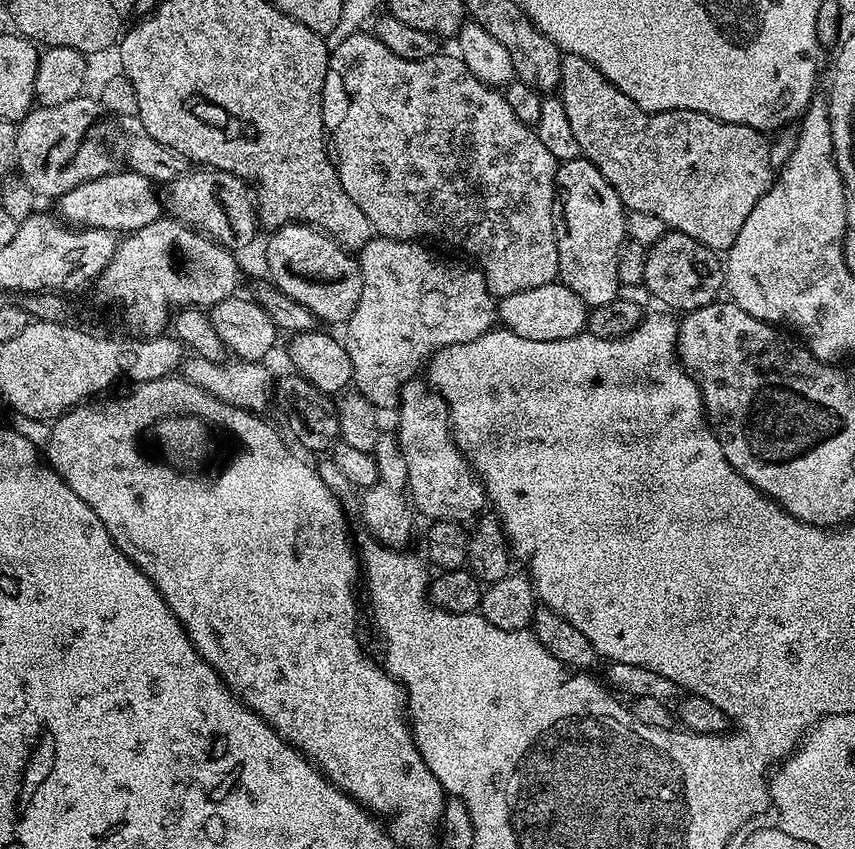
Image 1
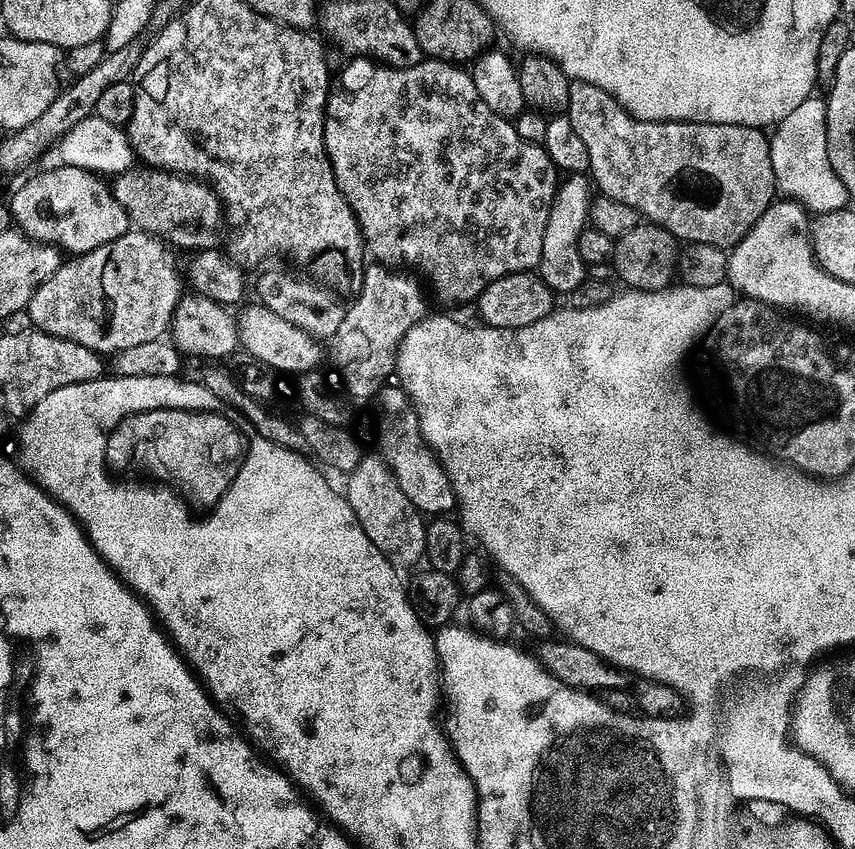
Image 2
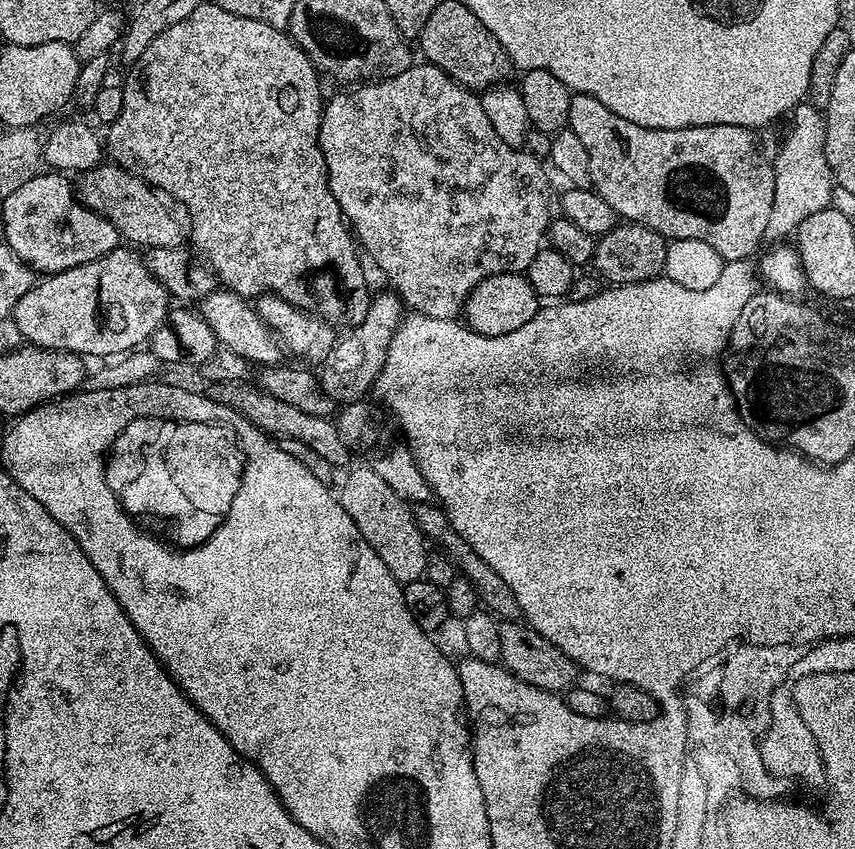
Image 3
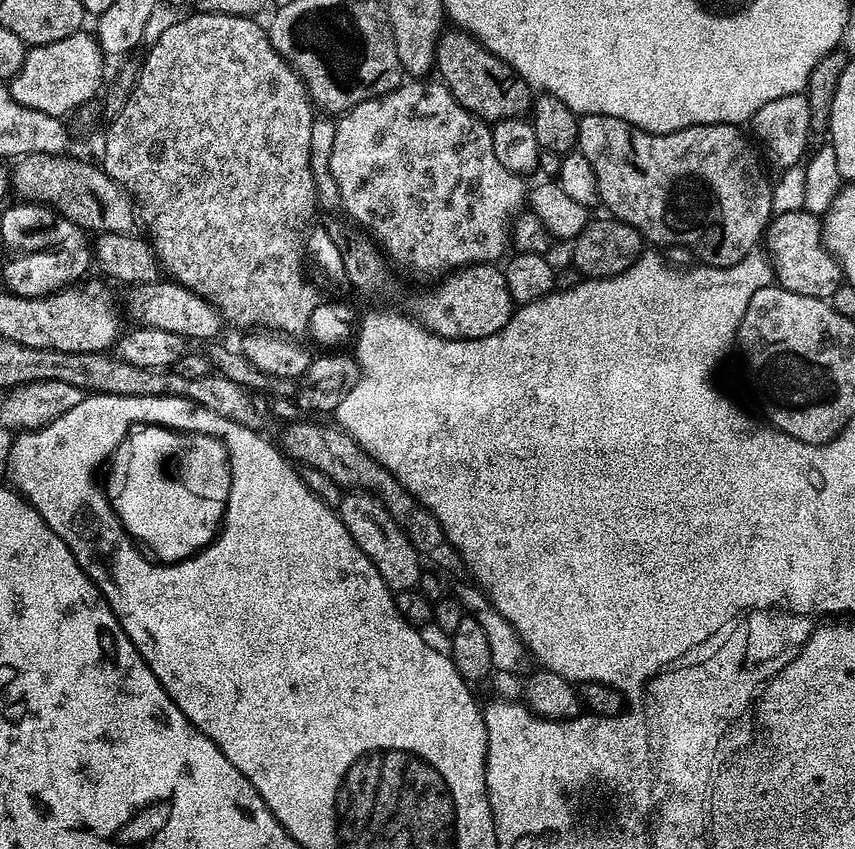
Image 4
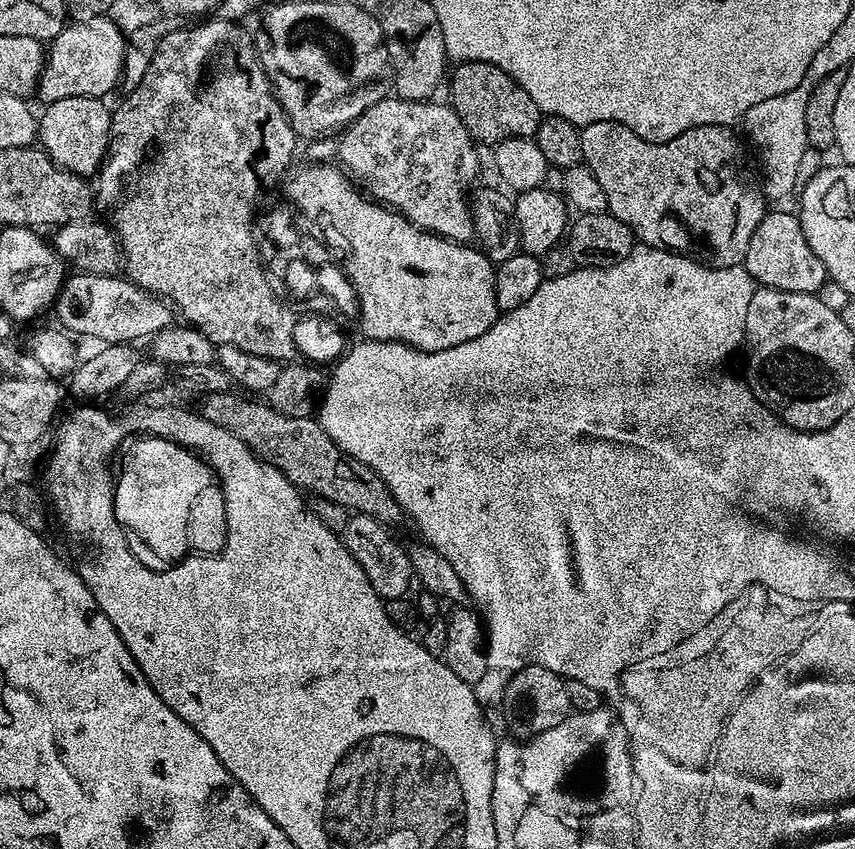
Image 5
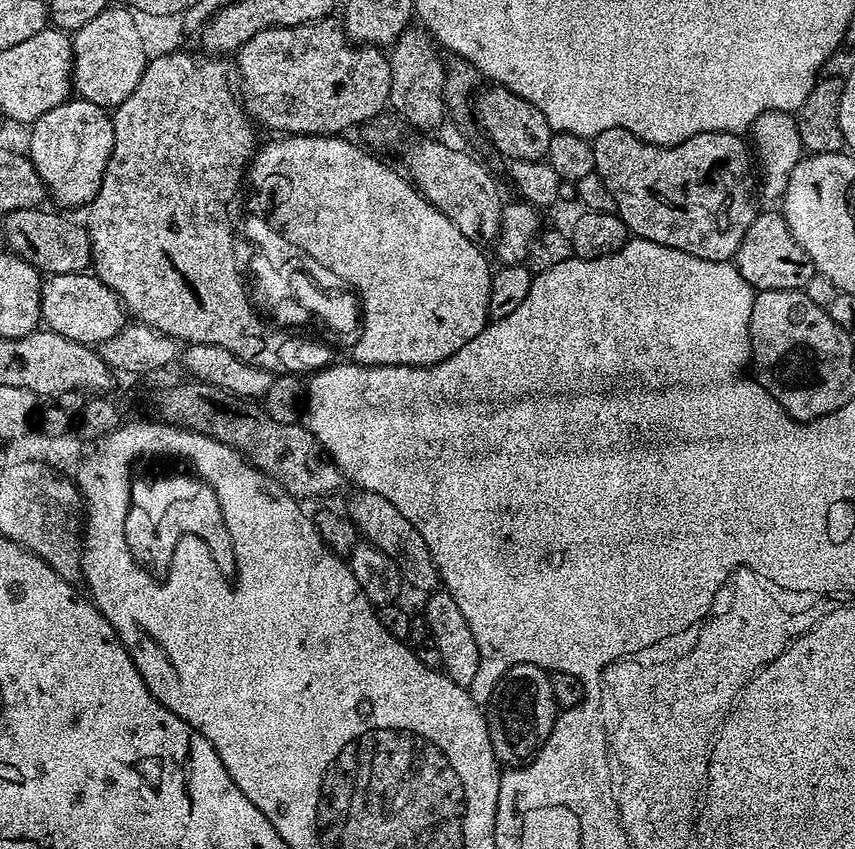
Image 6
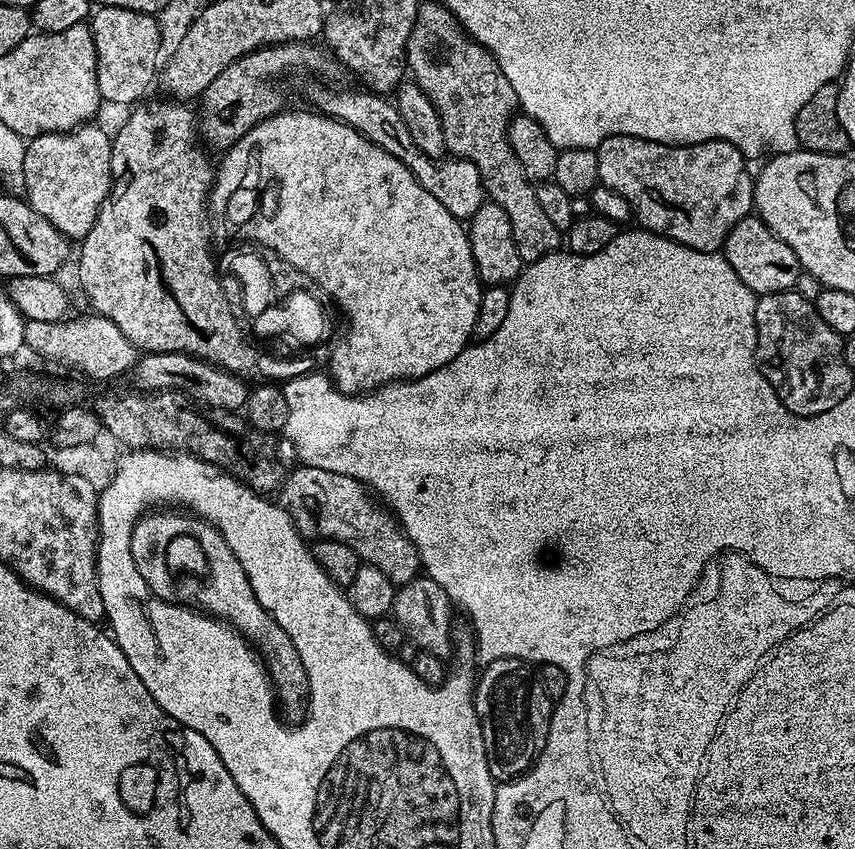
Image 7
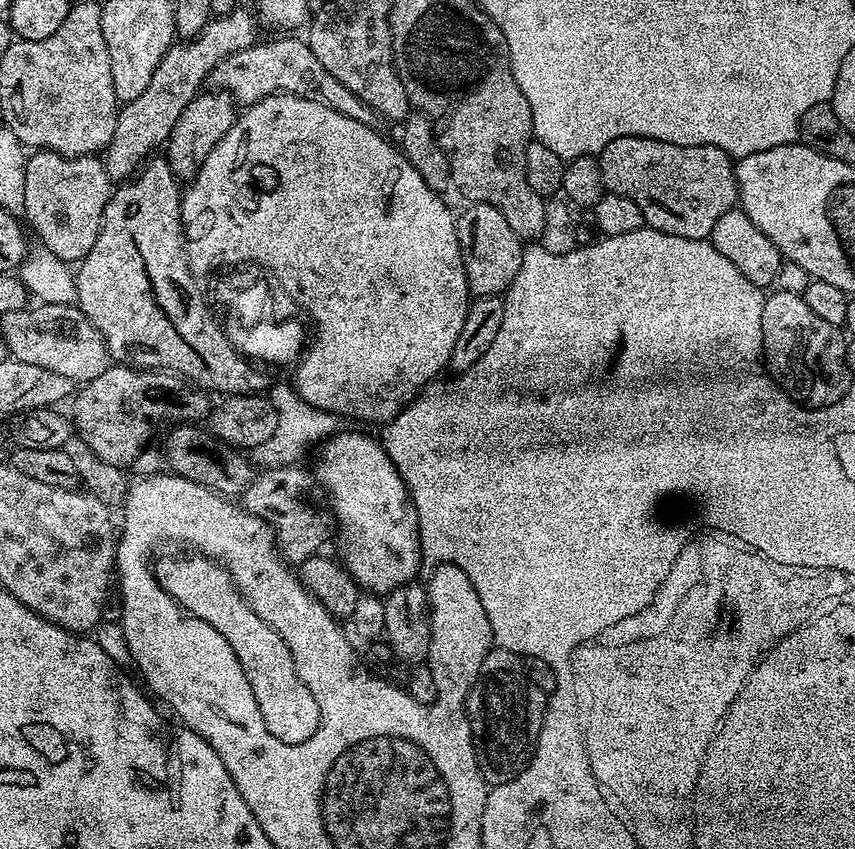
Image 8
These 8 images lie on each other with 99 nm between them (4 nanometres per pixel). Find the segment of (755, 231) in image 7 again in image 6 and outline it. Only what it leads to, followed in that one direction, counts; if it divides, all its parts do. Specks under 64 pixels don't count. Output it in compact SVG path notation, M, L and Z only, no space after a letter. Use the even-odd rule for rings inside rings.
M757 211L754 222L750 222L750 230L746 230L746 238L742 238L742 246L738 246L734 263L742 278L746 278L748 285L756 292L802 290L816 273L810 254L798 246L794 234L790 234L790 226L786 226L779 211Z

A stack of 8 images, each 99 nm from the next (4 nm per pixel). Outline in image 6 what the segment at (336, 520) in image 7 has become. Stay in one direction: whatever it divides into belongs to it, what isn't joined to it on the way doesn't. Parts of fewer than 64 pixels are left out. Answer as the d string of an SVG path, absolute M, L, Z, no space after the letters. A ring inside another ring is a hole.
M356 490L356 493L348 500L348 510L346 516L355 524L359 535L367 543L373 544L382 554L389 556L400 568L400 574L404 578L404 583L410 589L417 588L423 594L434 592L440 584L440 575L437 567L434 566L433 555L430 554L426 538L410 526L409 520L398 510L398 506L386 502L382 494L374 494L367 490Z

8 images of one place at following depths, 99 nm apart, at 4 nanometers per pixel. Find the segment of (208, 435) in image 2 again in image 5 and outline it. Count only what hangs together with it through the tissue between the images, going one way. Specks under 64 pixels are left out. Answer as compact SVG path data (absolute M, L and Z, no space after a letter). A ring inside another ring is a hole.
M144 434L133 439L127 448L128 453L120 464L120 472L118 468L112 494L114 514L121 526L135 539L137 536L142 543L148 544L149 550L156 556L168 556L171 552L180 556L188 551L211 554L222 551L228 540L228 507L224 505L224 489L208 462L201 460L195 451L166 436Z

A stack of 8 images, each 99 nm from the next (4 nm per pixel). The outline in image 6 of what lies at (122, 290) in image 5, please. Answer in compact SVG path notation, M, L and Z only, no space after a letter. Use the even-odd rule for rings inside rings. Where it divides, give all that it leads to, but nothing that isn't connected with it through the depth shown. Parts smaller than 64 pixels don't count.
M87 271L76 273L58 273L49 275L40 289L40 318L47 331L62 334L62 338L70 338L79 344L99 346L105 344L114 334L118 334L126 323L126 309L112 290L104 285L94 274Z

